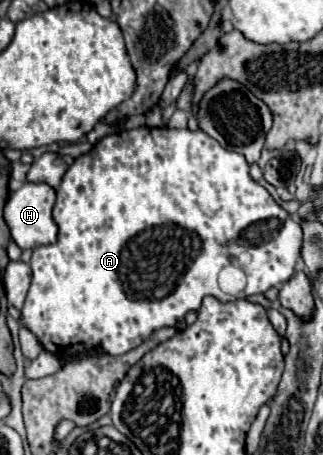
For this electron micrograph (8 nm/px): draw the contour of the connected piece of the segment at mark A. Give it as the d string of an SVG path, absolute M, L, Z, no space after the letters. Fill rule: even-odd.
M133 128L123 130L117 134L109 134L101 138L91 152L75 158L75 162L69 166L69 170L63 176L61 186L57 188L57 204L53 208L53 218L59 226L59 240L49 246L39 246L33 250L31 256L31 270L33 270L33 282L25 300L25 306L21 310L21 326L27 326L43 344L45 350L55 354L59 360L71 360L85 350L103 344L103 350L117 356L125 354L133 348L137 348L153 330L159 330L163 326L175 326L185 318L189 310L199 310L201 300L205 296L215 296L221 302L235 300L235 296L229 296L221 292L217 284L217 274L225 266L239 266L247 274L247 286L243 290L243 296L251 294L263 294L269 288L277 284L285 284L293 274L297 260L301 258L301 224L293 220L275 200L273 196L249 176L249 164L247 160L237 154L225 150L217 140L209 138L201 130L173 130L173 128Z

